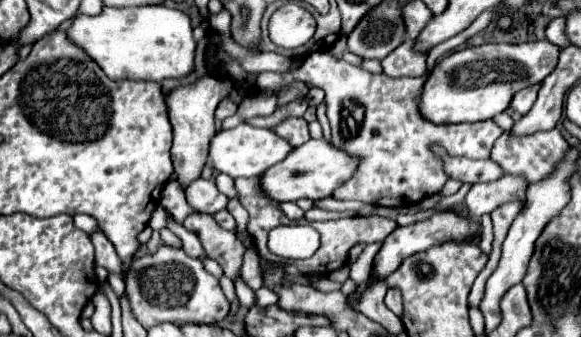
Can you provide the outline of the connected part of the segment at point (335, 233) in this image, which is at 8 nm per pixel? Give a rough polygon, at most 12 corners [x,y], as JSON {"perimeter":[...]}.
{"perimeter":[[380,216],[310,222],[322,246],[296,260],[304,274],[344,266],[356,242],[382,242],[398,224]]}

